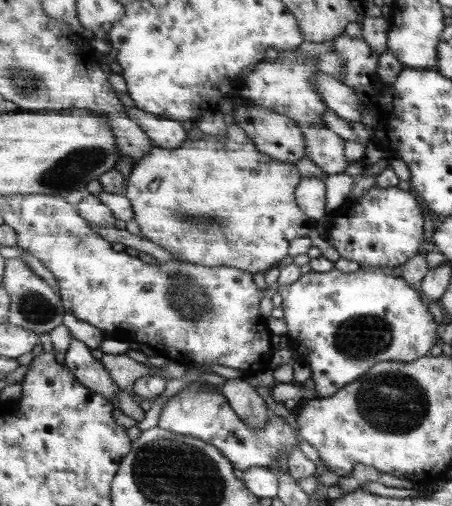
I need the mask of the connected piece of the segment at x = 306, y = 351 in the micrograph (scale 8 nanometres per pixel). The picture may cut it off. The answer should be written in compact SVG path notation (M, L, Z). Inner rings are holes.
M377 266L359 268L350 273L342 273L335 268L318 273L309 271L302 273L292 284L277 287L276 292L282 298L282 319L286 324L289 348L308 366L319 398L335 396L342 386L356 381L378 362L410 362L427 355L436 344L436 324L420 296L401 276L386 276L382 269Z

